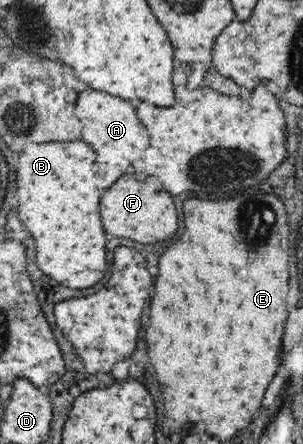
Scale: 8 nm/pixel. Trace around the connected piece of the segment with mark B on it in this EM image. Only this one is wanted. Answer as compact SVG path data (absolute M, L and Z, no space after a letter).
M65 142L65 144L29 144L21 156L17 166L17 216L23 226L35 238L35 256L37 266L43 274L57 280L69 288L91 288L97 284L107 270L105 264L105 232L99 216L99 198L97 184L87 164L95 162L95 152L85 142Z

